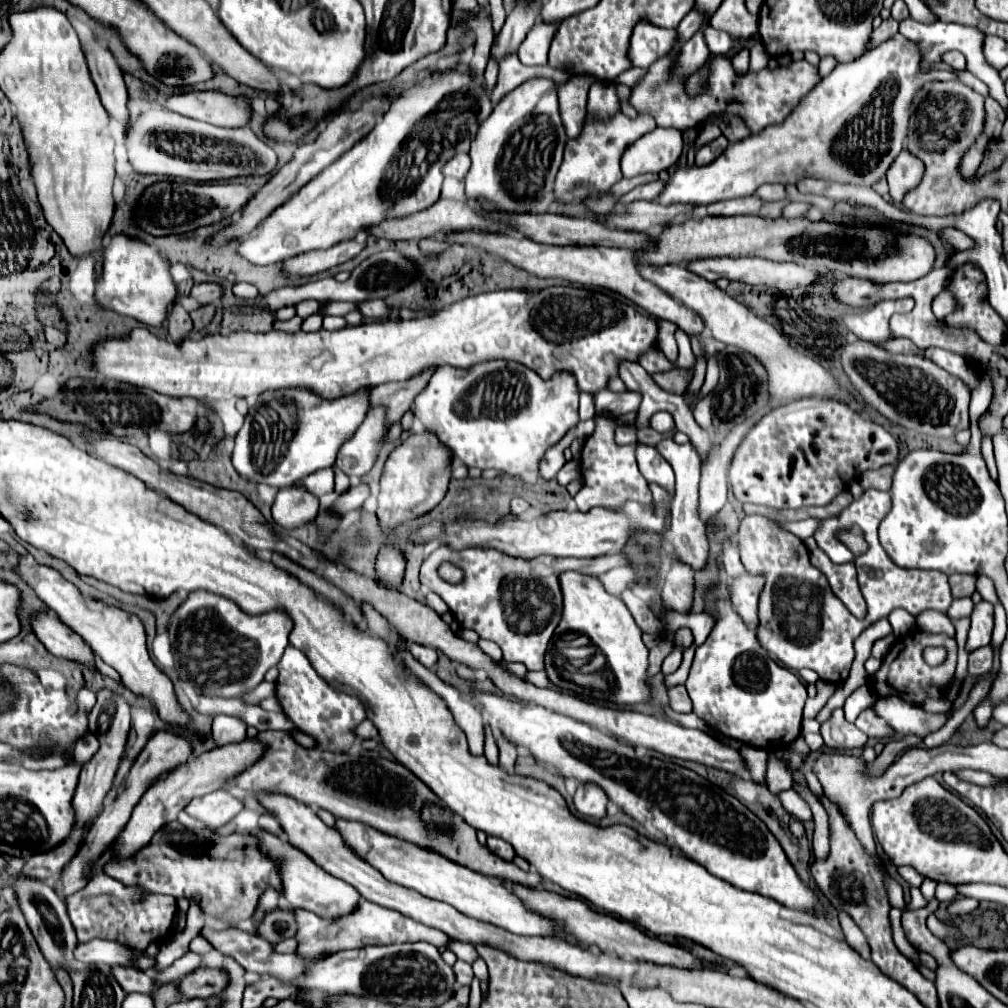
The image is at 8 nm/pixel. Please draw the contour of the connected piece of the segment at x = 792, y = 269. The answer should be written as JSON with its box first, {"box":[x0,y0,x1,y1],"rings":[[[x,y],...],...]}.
{"box":[687,257,821,289],"rings":[[[723,257],[723,259],[691,261],[687,265],[687,269],[705,277],[707,281],[717,281],[721,277],[727,277],[731,281],[743,281],[749,285],[767,285],[767,287],[775,287],[775,289],[795,289],[801,285],[813,285],[821,279],[821,275],[817,275],[815,271],[809,271],[805,267],[799,267],[793,263],[775,263],[775,261],[767,261],[767,259],[759,259],[759,257],[739,257],[739,259],[725,259]]]}

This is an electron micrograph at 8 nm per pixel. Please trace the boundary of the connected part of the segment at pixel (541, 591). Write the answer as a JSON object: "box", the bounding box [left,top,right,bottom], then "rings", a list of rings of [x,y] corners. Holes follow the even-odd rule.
{"box":[421,547,625,671],"rings":[[[447,547],[435,549],[421,565],[421,583],[435,591],[449,607],[461,627],[477,631],[479,637],[495,641],[503,649],[505,661],[521,661],[529,671],[541,671],[545,667],[543,657],[553,631],[561,619],[563,599],[559,589],[559,573],[579,571],[585,575],[601,575],[613,567],[625,565],[623,555],[605,555],[595,559],[555,559],[537,557],[531,561],[519,561],[499,551],[465,549],[451,551]],[[453,563],[463,571],[463,581],[457,585],[439,577],[439,565]]]}

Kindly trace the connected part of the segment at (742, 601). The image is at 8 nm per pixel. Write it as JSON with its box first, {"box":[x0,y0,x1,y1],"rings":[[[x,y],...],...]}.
{"box":[731,573,763,631],"rings":[[[743,573],[733,581],[731,587],[731,603],[733,609],[741,615],[747,627],[753,631],[759,627],[759,617],[757,617],[757,601],[759,593],[763,587],[763,577],[753,577],[749,573]]]}

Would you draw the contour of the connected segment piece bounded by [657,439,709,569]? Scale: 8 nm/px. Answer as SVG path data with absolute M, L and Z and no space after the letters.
M663 439L657 445L659 445L659 453L673 467L675 479L677 479L675 497L671 501L673 523L671 523L671 529L663 533L663 541L683 563L693 565L693 569L705 569L709 561L709 541L707 541L707 527L699 517L699 469L701 469L699 455L695 453L693 445L689 443L677 445L673 439Z

